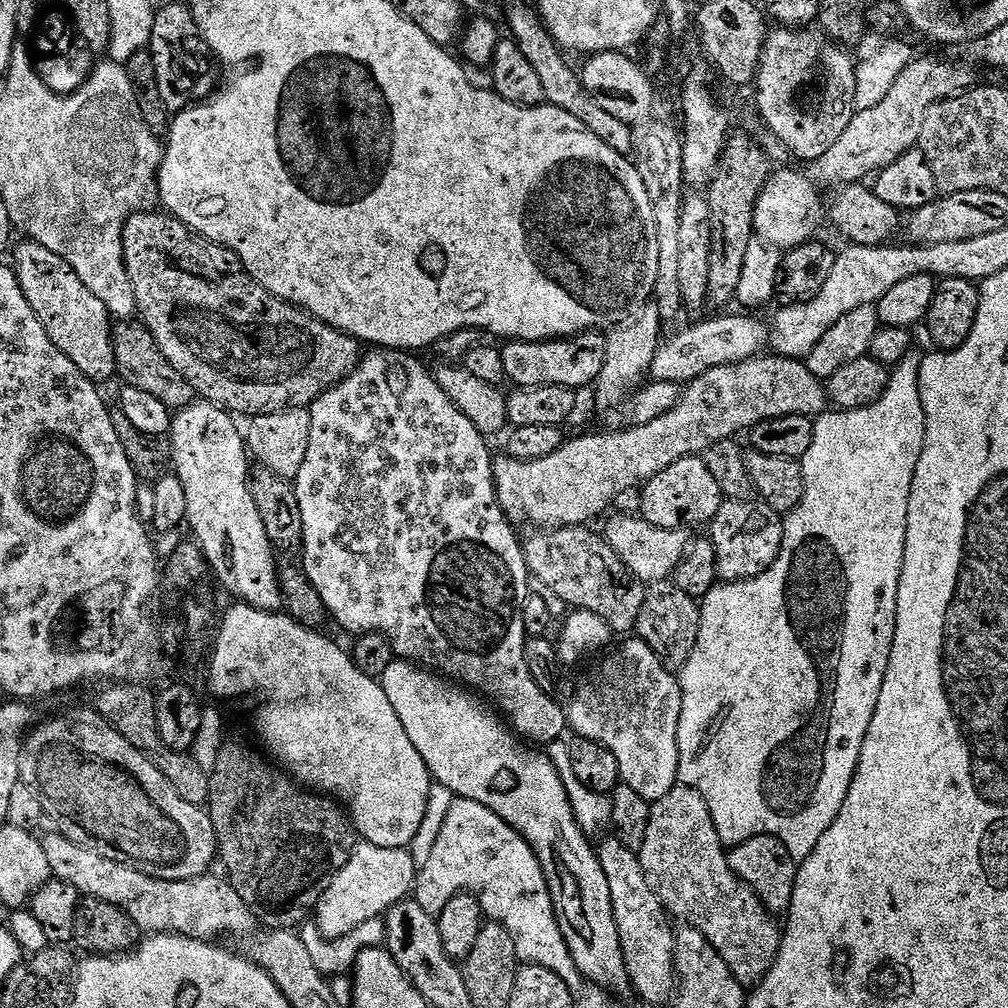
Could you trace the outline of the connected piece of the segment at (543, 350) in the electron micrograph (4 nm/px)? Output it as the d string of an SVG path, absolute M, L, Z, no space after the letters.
M593 330L582 332L578 336L570 336L559 340L510 340L500 348L505 374L517 389L531 389L540 387L566 387L581 390L595 385L597 378L602 374L602 366L606 366L606 346L608 336L603 331Z

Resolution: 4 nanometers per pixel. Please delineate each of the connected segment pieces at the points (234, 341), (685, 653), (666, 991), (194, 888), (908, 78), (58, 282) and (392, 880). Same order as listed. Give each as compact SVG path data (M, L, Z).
M163 211L139 212L128 219L124 227L124 265L128 269L130 282L134 286L139 319L144 327L150 330L154 342L158 342L162 354L166 354L166 362L170 362L170 366L174 366L174 370L178 370L178 374L182 374L182 378L191 386L193 393L197 397L218 404L221 408L235 414L237 417L245 416L245 418L251 418L265 416L266 414L278 414L291 408L309 409L323 392L328 392L335 384L341 384L360 364L362 355L361 341L355 340L353 336L347 336L345 332L339 332L337 328L332 328L329 324L323 324L321 320L314 319L303 308L288 304L285 300L279 300L274 294L266 291L245 270L243 262L230 249L223 248L213 240L205 240L204 237L196 235L192 229L187 228L176 217L169 216Z
M671 581L653 583L647 592L635 626L637 637L650 646L652 652L658 654L663 664L672 672L679 672L689 661L694 646L698 642L698 631L701 625L699 601L678 590Z
M609 838L598 844L598 855L602 874L606 874L606 882L610 882L610 902L614 906L614 922L618 922L618 938L626 958L631 991L636 991L648 1004L671 1005L677 986L673 921L658 894L654 894L650 882L646 882L636 850L628 849L618 839Z
M45 835L42 843L53 877L74 886L81 897L118 906L130 914L130 918L134 918L141 933L185 936L191 940L216 942L219 936L240 936L254 925L248 904L238 898L238 890L234 890L227 879L219 880L215 874L199 876L193 880L150 878L122 862L102 858L102 854L86 846L78 846L78 842L70 842L70 838L51 835Z
M928 56L914 59L878 106L853 115L850 126L842 132L842 138L838 138L838 142L834 142L834 146L811 165L812 176L808 172L795 172L792 168L773 171L756 200L755 235L759 239L761 236L765 245L777 250L791 250L809 243L820 223L826 220L826 200L820 197L820 184L859 184L875 177L876 173L890 166L890 162L898 162L902 154L919 145L926 110L951 96L959 96L973 84L971 74L960 64L931 60Z
M23 241L15 247L14 271L19 278L26 300L38 315L43 329L64 354L87 377L103 384L117 375L116 356L113 354L112 315L99 298L78 278L74 268L52 250L32 241Z
M363 842L357 843L350 862L346 862L346 866L338 870L334 882L330 882L326 894L322 894L320 904L316 906L314 923L323 936L328 940L340 940L352 930L358 929L364 922L381 918L396 904L407 901L416 883L418 871L418 860L415 860L410 853L408 848L387 848Z

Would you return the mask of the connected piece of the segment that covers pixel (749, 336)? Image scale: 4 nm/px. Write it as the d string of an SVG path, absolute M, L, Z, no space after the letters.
M716 314L713 320L704 320L701 324L696 324L693 328L688 328L685 332L677 334L673 340L665 339L660 345L660 349L656 351L656 357L652 363L652 371L650 373L653 381L662 383L676 383L681 386L687 386L692 381L698 379L702 374L706 374L710 370L714 370L718 366L730 366L738 362L746 362L754 359L755 356L761 355L765 351L766 345L770 340L770 332L760 320L755 320L755 315L744 314L748 316L724 316L728 314Z

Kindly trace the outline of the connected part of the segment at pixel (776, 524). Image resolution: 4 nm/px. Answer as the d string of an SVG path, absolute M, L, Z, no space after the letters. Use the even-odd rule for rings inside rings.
M725 499L711 522L710 531L717 577L724 582L752 580L778 558L784 537L784 522L781 513L769 504Z

